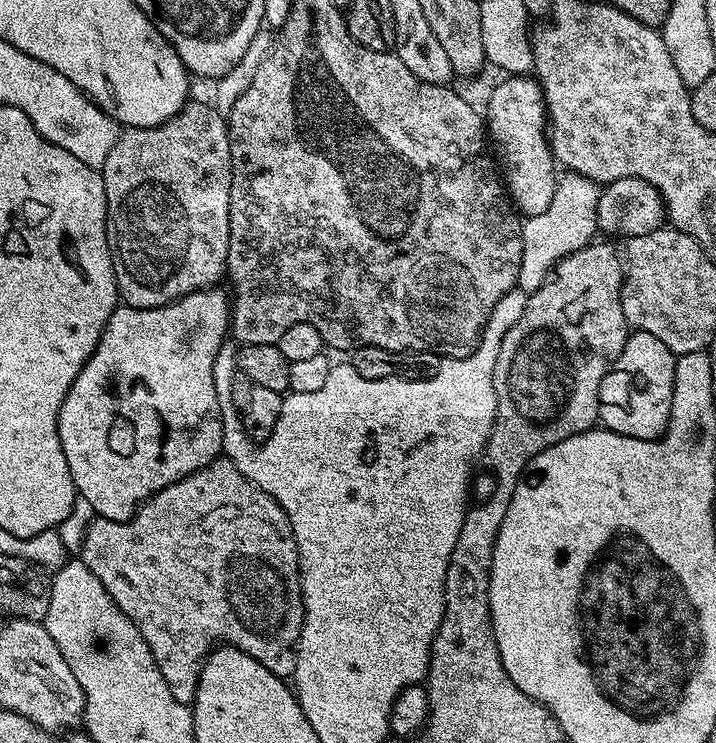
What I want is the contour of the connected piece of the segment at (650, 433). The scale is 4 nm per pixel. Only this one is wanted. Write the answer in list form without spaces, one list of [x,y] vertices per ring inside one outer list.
[[[633,331],[600,383],[599,423],[630,438],[660,439],[672,419],[676,357],[654,334]]]

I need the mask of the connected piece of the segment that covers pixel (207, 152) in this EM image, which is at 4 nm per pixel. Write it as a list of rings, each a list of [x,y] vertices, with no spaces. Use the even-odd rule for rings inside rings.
[[[185,103],[185,106],[178,115],[170,118],[166,122],[162,122],[153,128],[124,128],[120,133],[120,137],[114,142],[114,150],[110,150],[110,154],[106,154],[106,162],[102,169],[104,177],[104,185],[106,186],[106,210],[108,211],[108,249],[112,252],[112,265],[116,271],[116,290],[119,299],[130,308],[161,308],[163,304],[170,304],[173,300],[181,300],[183,296],[189,296],[191,292],[198,292],[202,288],[210,288],[219,285],[226,276],[228,267],[228,247],[230,246],[230,186],[232,185],[232,159],[230,158],[230,138],[228,137],[228,126],[225,117],[217,112],[211,103],[208,104],[192,104]]]

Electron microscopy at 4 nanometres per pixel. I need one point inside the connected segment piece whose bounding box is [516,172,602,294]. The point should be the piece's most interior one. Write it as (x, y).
(567, 225)

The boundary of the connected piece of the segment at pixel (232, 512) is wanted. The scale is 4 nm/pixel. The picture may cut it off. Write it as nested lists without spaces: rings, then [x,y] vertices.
[[[231,458],[214,459],[206,466],[202,466],[202,470],[158,490],[158,494],[154,494],[137,508],[131,520],[108,520],[104,516],[92,518],[88,529],[84,532],[84,545],[80,548],[79,559],[91,570],[94,578],[102,582],[110,598],[114,598],[118,610],[122,610],[122,614],[126,614],[126,618],[130,618],[130,622],[138,626],[146,646],[150,646],[150,654],[154,654],[154,662],[162,678],[166,678],[170,686],[170,694],[174,694],[178,702],[191,705],[193,698],[196,697],[200,666],[208,657],[209,652],[221,642],[250,654],[250,658],[262,662],[262,666],[266,666],[270,674],[288,678],[295,673],[296,643],[304,621],[304,596],[300,593],[300,555],[294,538],[294,530],[290,526],[290,518],[286,510],[278,506],[273,496],[266,494],[258,486],[254,486],[254,482],[246,479],[238,470],[238,466],[234,466]]]

